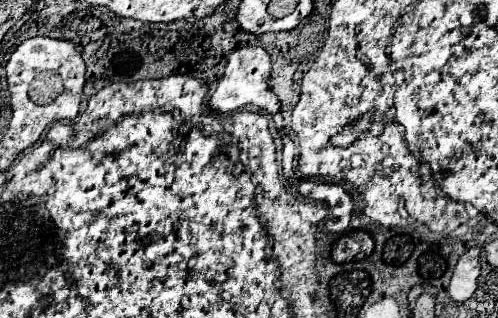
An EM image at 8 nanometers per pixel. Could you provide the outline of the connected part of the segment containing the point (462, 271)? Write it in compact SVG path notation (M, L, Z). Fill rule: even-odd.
M474 246L466 254L460 256L456 270L454 270L454 276L452 276L452 282L450 282L450 288L448 288L452 300L464 302L476 292L478 276L480 276L480 270L482 270L480 252L482 250L478 246Z

